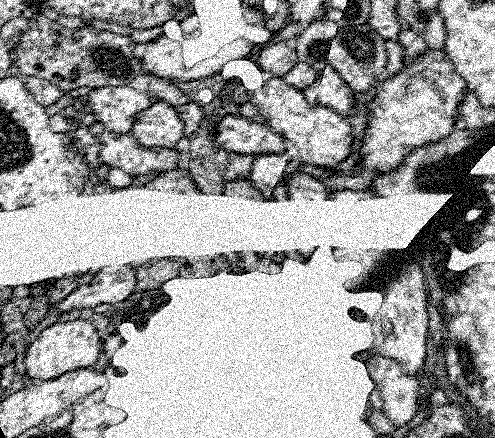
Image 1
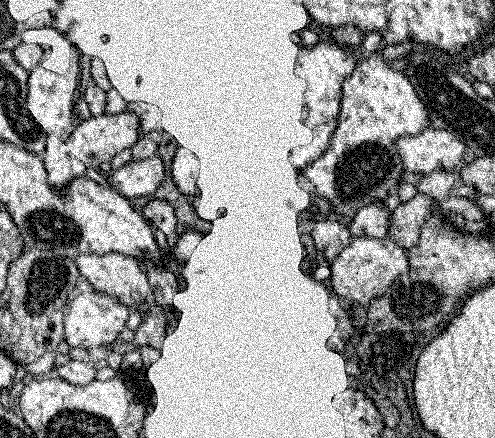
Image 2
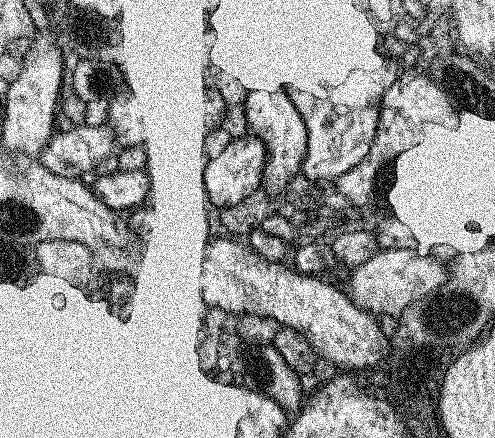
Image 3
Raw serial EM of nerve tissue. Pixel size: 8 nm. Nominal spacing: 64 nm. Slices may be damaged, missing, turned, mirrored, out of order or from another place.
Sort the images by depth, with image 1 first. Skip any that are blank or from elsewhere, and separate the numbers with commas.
1, 2, 3

